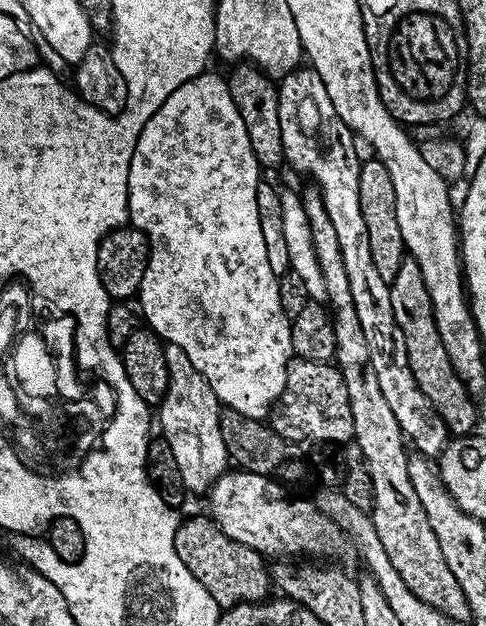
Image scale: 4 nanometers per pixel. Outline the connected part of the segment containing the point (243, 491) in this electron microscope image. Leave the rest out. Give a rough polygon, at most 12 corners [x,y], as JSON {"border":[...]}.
{"border":[[229,469],[207,491],[230,540],[332,560],[346,534],[315,501]]}

